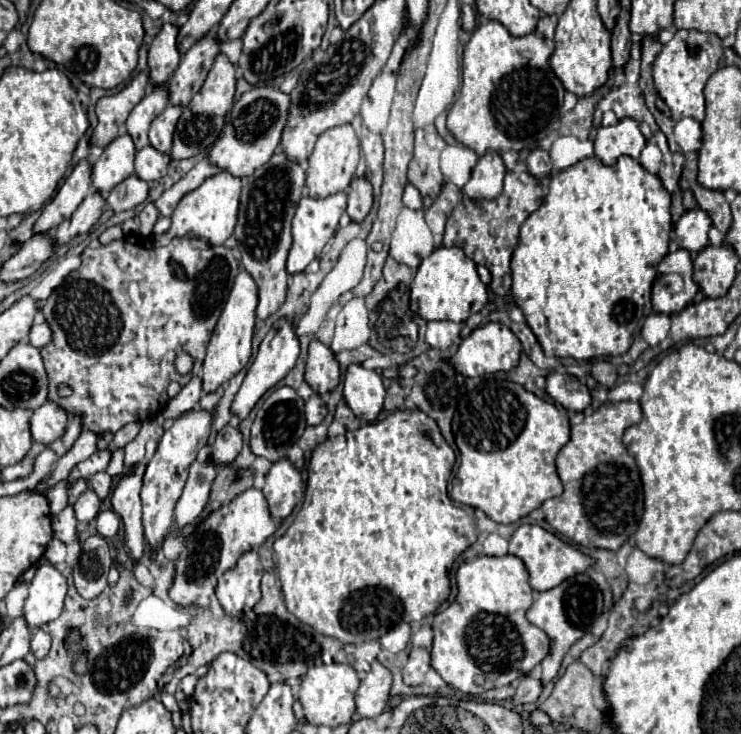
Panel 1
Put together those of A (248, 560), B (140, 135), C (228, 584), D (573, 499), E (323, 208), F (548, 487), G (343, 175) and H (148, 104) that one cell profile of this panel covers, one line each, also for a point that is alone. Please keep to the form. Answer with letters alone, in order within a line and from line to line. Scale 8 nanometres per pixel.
A C
B H
D
E
F
G

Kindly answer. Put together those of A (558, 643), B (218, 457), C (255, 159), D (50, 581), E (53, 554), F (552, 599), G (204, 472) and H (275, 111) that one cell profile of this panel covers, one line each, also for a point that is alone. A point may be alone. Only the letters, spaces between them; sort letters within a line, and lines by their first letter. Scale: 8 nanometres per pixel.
A F
B
C H
D
E
G

